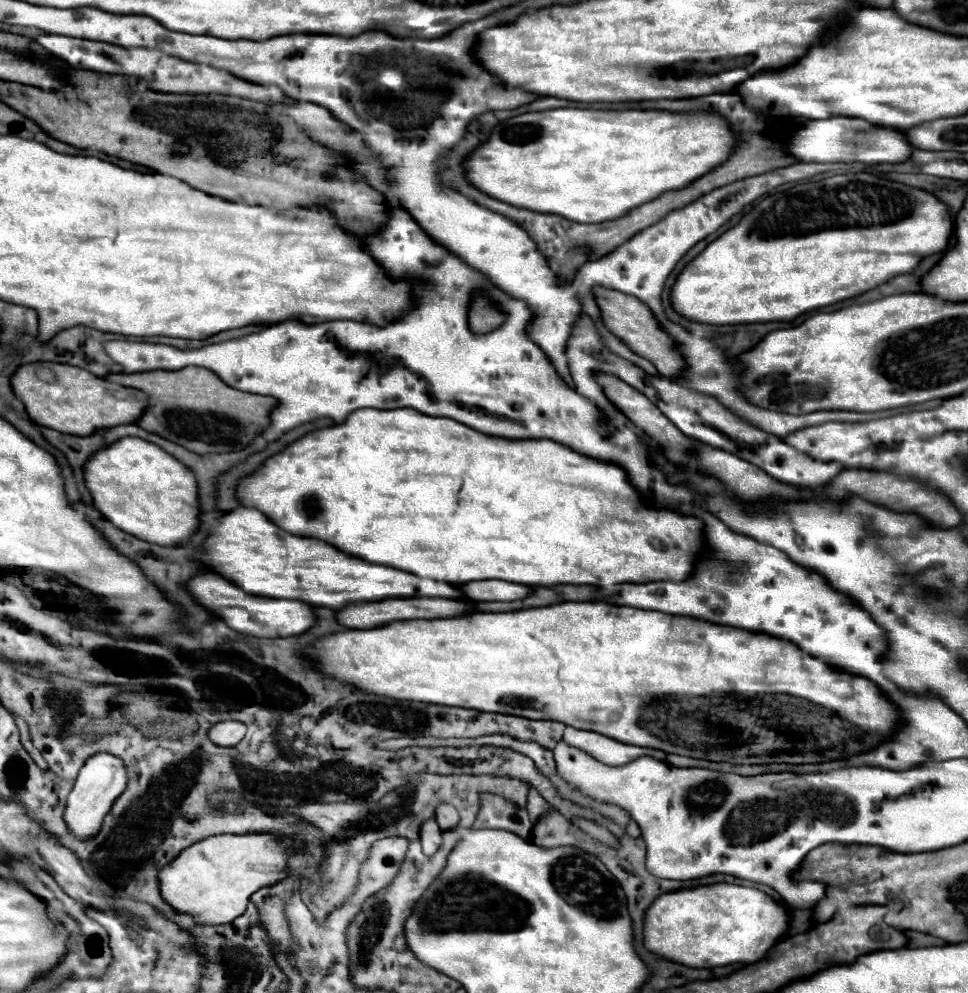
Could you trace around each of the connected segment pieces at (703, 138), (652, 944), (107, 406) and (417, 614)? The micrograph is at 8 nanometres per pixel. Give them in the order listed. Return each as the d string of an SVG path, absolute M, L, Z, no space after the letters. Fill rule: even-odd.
M552 109L552 111L538 111L538 113L522 113L516 117L506 119L502 125L498 125L490 137L480 143L462 163L464 167L464 177L466 181L476 187L482 193L488 193L488 197L496 197L498 201L504 201L508 205L536 211L536 213L546 213L546 215L560 215L576 223L600 223L608 219L622 217L630 209L642 205L644 201L656 199L660 193L670 191L670 189L682 189L696 177L708 173L712 167L720 165L726 161L730 149L734 145L734 137L728 129L728 123L716 115L716 113L668 113L668 111L636 111L636 109L626 109L626 111L594 111L594 109Z
M728 883L662 893L644 913L644 947L668 961L696 969L756 963L788 929L784 911L764 891Z
M60 363L20 365L16 373L10 377L10 385L14 395L24 403L28 417L36 425L56 429L68 435L84 437L88 433L94 433L100 427L134 423L146 407L146 397L140 391L108 383L80 367L60 365ZM42 369L50 369L54 373L54 379L52 381L42 379L42 375L38 375L38 371Z
M408 597L408 599L384 599L372 605L348 605L348 609L340 609L336 613L336 621L340 621L346 629L372 629L392 621L406 621L406 619L436 619L436 617L458 617L462 613L470 613L468 601L458 599L434 599L434 597Z

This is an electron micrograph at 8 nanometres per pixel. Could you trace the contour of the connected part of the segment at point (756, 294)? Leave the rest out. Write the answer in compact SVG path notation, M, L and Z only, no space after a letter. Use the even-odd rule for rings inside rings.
M870 173L806 181L788 189L786 195L770 193L762 197L734 227L708 243L676 277L670 289L670 303L678 315L694 323L736 325L792 321L802 313L856 297L894 275L912 271L924 255L944 251L950 235L952 219L946 205L924 189L914 189Z

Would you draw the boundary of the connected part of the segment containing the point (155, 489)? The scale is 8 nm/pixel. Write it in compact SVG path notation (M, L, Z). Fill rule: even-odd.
M124 437L98 449L84 465L86 489L96 509L118 529L158 545L176 545L198 525L196 479L180 461L138 437Z

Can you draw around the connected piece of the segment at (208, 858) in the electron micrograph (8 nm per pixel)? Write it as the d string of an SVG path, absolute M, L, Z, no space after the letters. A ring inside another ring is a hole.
M214 835L180 853L180 859L172 859L158 873L158 885L162 899L178 913L190 915L196 925L224 925L232 923L246 911L248 899L260 887L272 885L286 877L286 855L290 841L282 841L274 835Z

